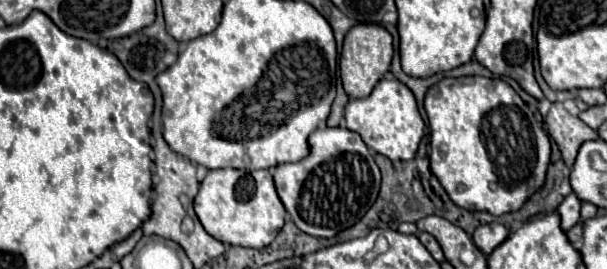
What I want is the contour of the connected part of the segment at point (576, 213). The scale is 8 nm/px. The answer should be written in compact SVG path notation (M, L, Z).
M570 193L556 209L556 213L560 215L560 227L562 231L568 231L570 227L576 225L576 221L580 219L580 201L574 193Z

